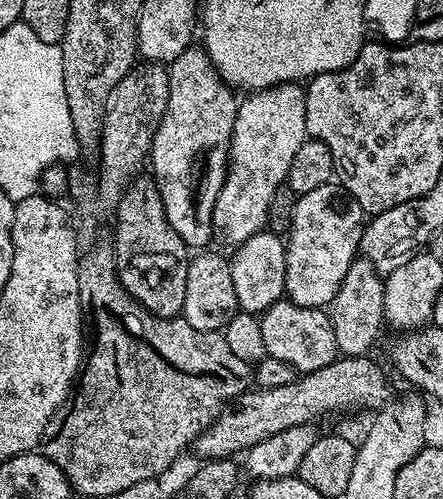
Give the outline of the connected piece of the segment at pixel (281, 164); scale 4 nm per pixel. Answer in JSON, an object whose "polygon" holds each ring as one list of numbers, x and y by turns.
{"polygon":[[300,84,258,89,240,98,229,144,225,182,213,208,216,232,229,247,241,245,266,228,271,198,277,188,286,184,291,159,295,159,295,151,299,151,307,139,306,127,307,103,305,89]]}

